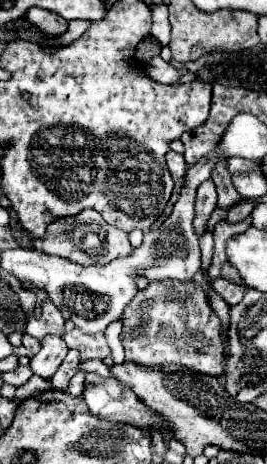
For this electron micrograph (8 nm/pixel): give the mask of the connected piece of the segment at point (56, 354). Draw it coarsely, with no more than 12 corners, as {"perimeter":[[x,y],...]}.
{"perimeter":[[47,335],[31,371],[51,379],[67,355],[63,337]]}

